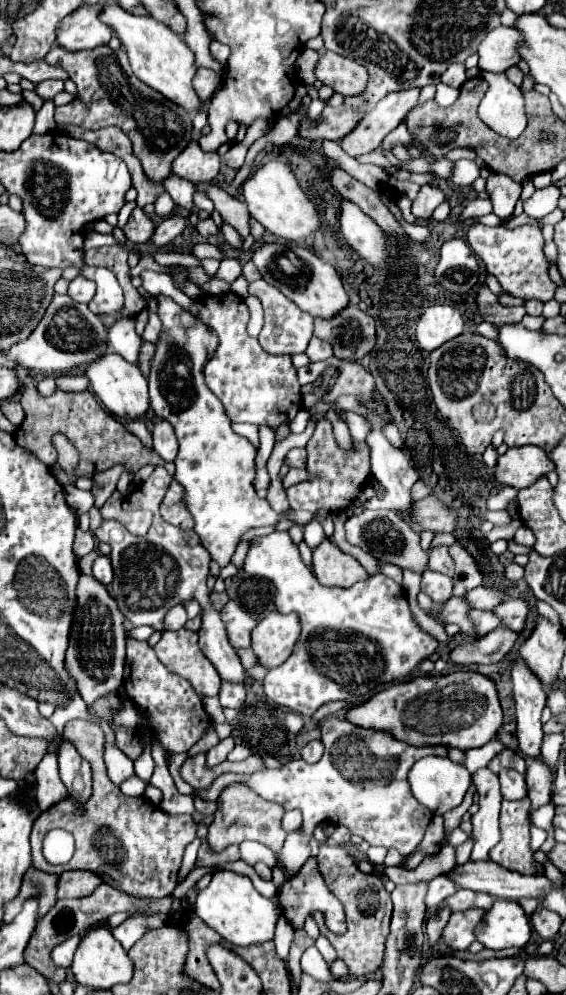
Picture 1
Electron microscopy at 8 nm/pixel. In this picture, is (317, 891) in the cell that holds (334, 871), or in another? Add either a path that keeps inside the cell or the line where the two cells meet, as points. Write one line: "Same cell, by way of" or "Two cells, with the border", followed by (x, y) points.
Two cells, with the border (346, 919), (343, 903), (329, 890), (319, 870), (316, 858)

